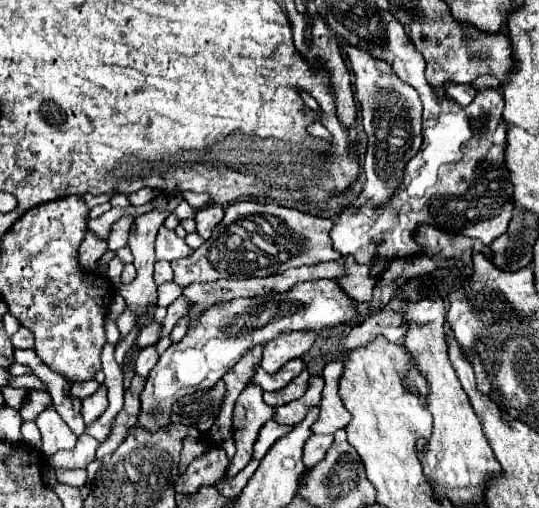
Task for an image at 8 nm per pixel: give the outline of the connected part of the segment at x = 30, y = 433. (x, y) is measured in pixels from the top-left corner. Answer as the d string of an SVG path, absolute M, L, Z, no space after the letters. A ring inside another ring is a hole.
M24 422L22 424L22 438L26 440L26 444L30 446L40 446L42 440L40 440L40 430L34 422Z

